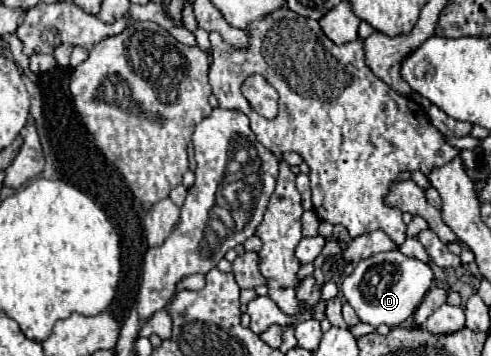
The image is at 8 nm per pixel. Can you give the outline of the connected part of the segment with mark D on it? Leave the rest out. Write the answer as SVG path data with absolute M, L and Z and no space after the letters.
M398 249L376 253L368 259L360 259L354 263L354 271L342 279L342 295L354 307L362 323L370 323L374 327L386 323L390 327L402 325L408 317L418 309L424 293L432 287L434 273L428 263L406 257Z

